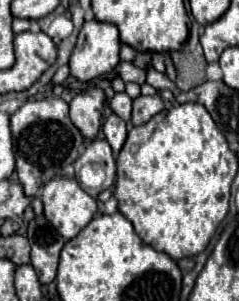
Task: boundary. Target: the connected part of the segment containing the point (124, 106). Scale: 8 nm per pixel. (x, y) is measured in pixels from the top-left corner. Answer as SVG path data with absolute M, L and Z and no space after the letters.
M117 92L111 100L109 100L109 108L119 116L123 118L125 122L129 122L131 118L131 98L125 94L125 92Z

